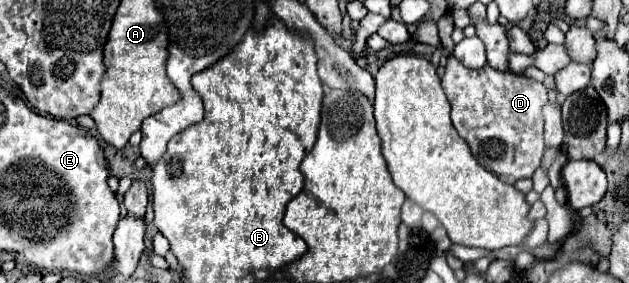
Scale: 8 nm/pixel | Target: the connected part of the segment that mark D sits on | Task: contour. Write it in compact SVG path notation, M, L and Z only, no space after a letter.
M453 56L447 60L441 84L451 102L453 126L469 144L477 162L507 184L515 184L519 178L531 178L545 150L541 110L547 104L547 88L527 76L497 72L489 66L465 70Z

